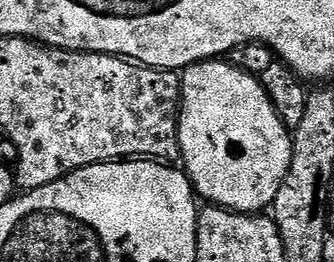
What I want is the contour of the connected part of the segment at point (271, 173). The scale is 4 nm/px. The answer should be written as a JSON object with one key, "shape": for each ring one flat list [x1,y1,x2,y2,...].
{"shape":[[227,59,203,60,183,69,180,81,180,160,201,201,232,212,260,214,271,209,290,170,292,138,278,118,264,85]]}

